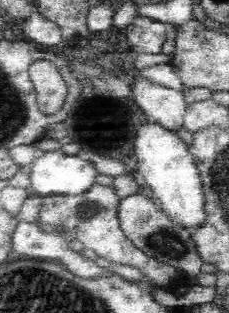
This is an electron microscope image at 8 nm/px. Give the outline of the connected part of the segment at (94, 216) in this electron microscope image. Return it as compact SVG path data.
M94 185L90 191L78 197L52 195L42 198L42 207L38 222L44 225L55 225L64 230L73 239L78 239L86 248L95 251L114 263L137 267L143 274L163 290L171 289L171 293L181 286L177 283L176 270L167 262L161 262L138 249L125 235L117 216L121 203L116 188L113 186Z

